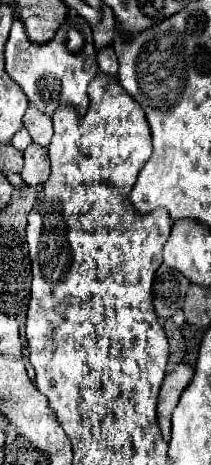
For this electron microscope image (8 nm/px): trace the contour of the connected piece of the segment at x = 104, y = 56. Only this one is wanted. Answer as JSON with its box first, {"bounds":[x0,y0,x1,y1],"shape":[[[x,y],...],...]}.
{"bounds":[98,45,118,75],"shape":[[[112,45],[98,49],[98,67],[100,67],[102,73],[118,75],[118,59],[116,59],[116,53],[114,53]]]}

